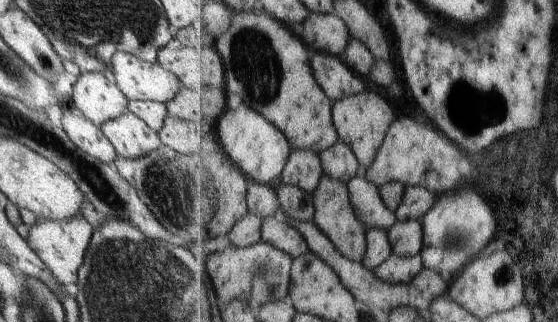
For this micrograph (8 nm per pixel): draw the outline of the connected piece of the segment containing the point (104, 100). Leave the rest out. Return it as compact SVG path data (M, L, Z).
M82 72L73 83L72 102L96 126L126 113L129 100L103 72Z

